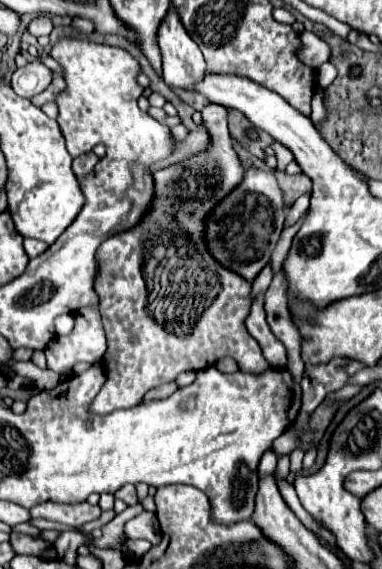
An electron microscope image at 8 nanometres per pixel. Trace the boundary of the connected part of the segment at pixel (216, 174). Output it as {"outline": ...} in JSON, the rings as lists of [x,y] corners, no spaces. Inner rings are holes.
{"outline":[[[211,103],[201,111],[201,117],[203,127],[211,137],[211,145],[207,147],[207,151],[197,153],[177,165],[153,171],[153,209],[143,215],[145,219],[143,223],[139,223],[139,227],[131,227],[128,231],[109,237],[97,251],[99,271],[95,275],[95,293],[99,295],[99,311],[107,333],[107,351],[103,357],[103,371],[107,381],[91,403],[91,411],[95,413],[103,415],[115,409],[129,409],[137,405],[153,387],[175,381],[175,377],[187,369],[201,371],[205,367],[211,367],[221,357],[233,357],[245,373],[261,373],[269,367],[269,363],[261,355],[259,343],[245,329],[245,319],[251,311],[251,283],[247,283],[241,275],[227,271],[227,267],[219,267],[219,263],[211,259],[211,253],[207,251],[207,243],[203,239],[207,215],[211,215],[215,203],[221,203],[243,181],[243,167],[237,153],[233,151],[227,131],[227,109]],[[149,309],[171,309],[171,327],[167,329],[159,325]]]}

